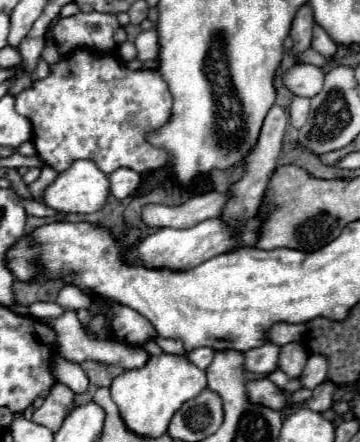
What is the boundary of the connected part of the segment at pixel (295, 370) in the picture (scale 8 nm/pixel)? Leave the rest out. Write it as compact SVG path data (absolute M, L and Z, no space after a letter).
M291 342L281 348L279 356L279 368L289 376L289 378L299 378L303 372L303 366L309 358L309 350L303 342Z

